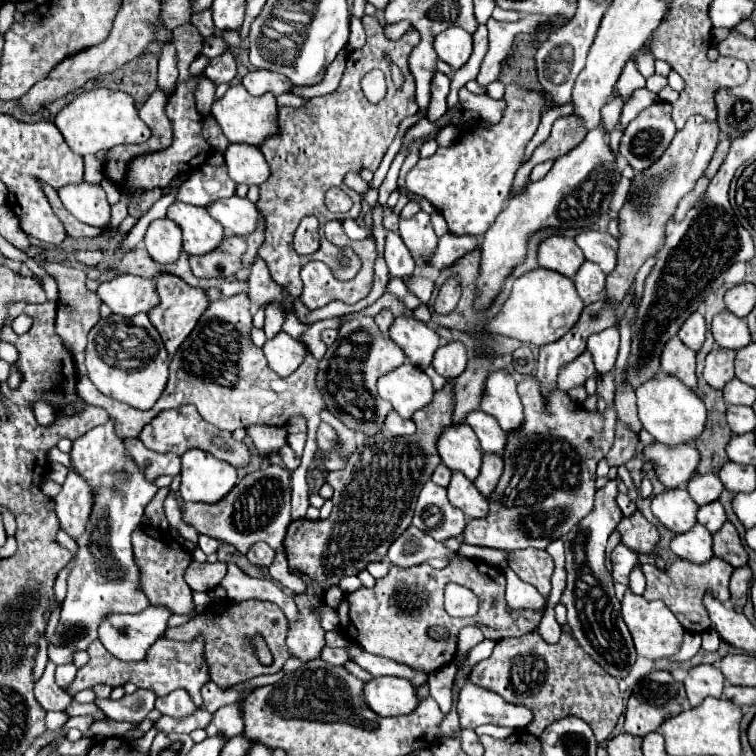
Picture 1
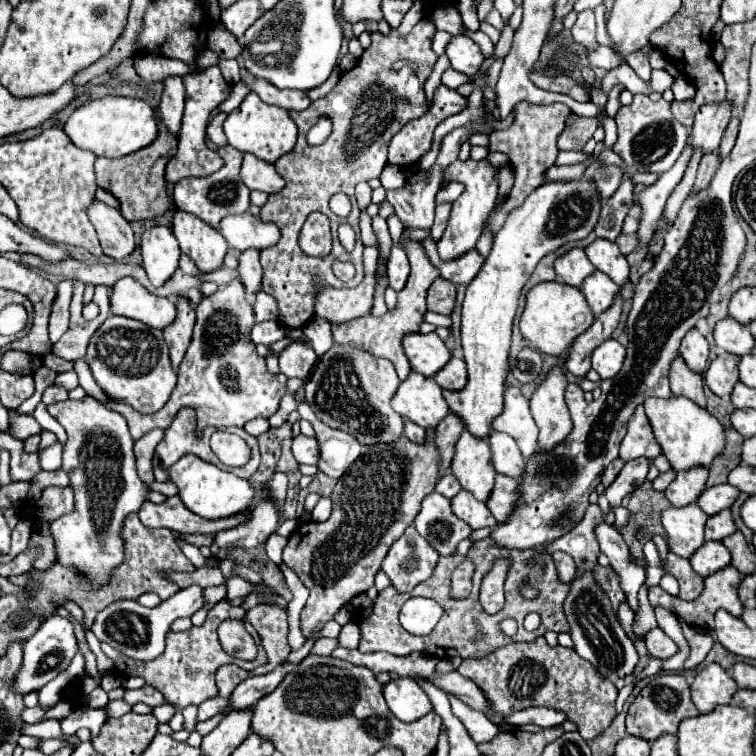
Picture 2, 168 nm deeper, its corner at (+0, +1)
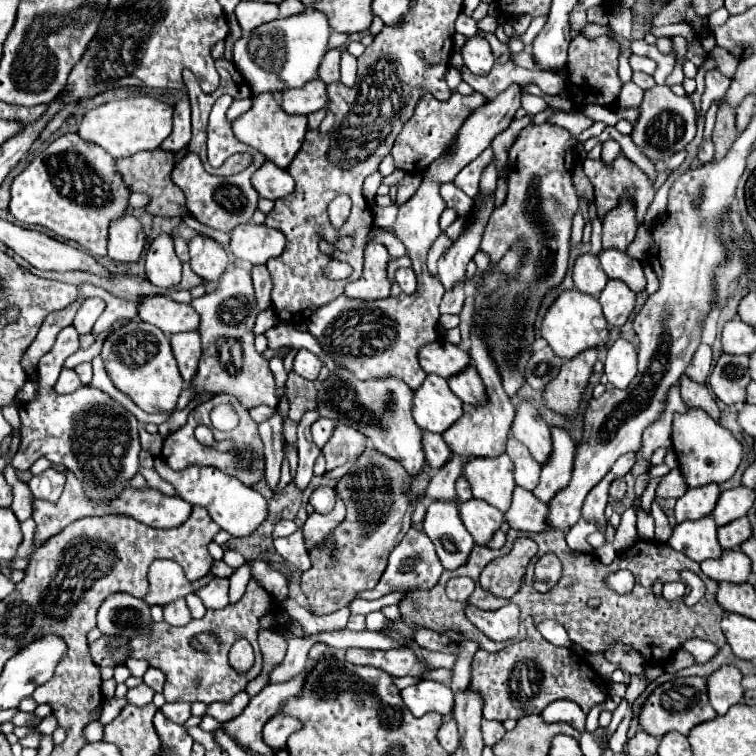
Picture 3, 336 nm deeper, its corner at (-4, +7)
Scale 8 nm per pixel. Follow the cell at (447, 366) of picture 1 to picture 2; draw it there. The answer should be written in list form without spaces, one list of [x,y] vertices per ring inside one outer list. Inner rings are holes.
[[[453,357],[437,375],[435,381],[441,385],[441,389],[449,391],[461,391],[467,383],[467,367],[465,361],[459,357]]]

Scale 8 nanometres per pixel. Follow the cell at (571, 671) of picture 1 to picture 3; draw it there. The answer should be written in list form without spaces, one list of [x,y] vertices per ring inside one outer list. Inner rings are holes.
[[[529,627],[527,639],[507,645],[497,653],[479,649],[471,663],[471,683],[467,687],[483,699],[483,717],[505,721],[521,719],[529,713],[541,713],[551,701],[575,701],[585,713],[595,705],[603,705],[609,697],[609,685],[587,661],[567,647],[551,645],[535,627]]]

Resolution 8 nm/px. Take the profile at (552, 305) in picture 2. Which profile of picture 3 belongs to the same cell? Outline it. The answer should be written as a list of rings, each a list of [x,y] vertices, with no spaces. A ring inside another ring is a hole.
[[[577,289],[561,291],[559,297],[551,303],[547,309],[543,321],[541,321],[541,337],[549,343],[555,355],[561,359],[571,359],[577,353],[597,347],[597,345],[607,345],[609,343],[609,329],[607,321],[601,313],[601,305],[593,295],[585,295]]]

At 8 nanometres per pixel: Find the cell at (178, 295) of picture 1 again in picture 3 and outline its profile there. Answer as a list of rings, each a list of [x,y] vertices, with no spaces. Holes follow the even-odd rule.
[[[197,331],[187,333],[175,333],[171,335],[171,349],[175,353],[175,359],[179,363],[181,377],[185,383],[189,383],[197,371],[197,361],[201,357],[201,341]]]

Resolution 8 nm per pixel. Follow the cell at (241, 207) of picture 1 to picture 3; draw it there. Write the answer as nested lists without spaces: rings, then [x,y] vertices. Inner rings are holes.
[[[249,221],[237,225],[231,231],[233,255],[253,265],[265,265],[267,259],[281,255],[283,249],[285,249],[285,235],[279,229]]]

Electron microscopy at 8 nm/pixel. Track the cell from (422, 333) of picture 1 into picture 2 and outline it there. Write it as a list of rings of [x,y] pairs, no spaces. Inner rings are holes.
[[[437,333],[407,335],[403,339],[403,347],[405,347],[405,355],[411,361],[413,371],[425,377],[433,377],[451,359],[451,351],[437,337]]]

